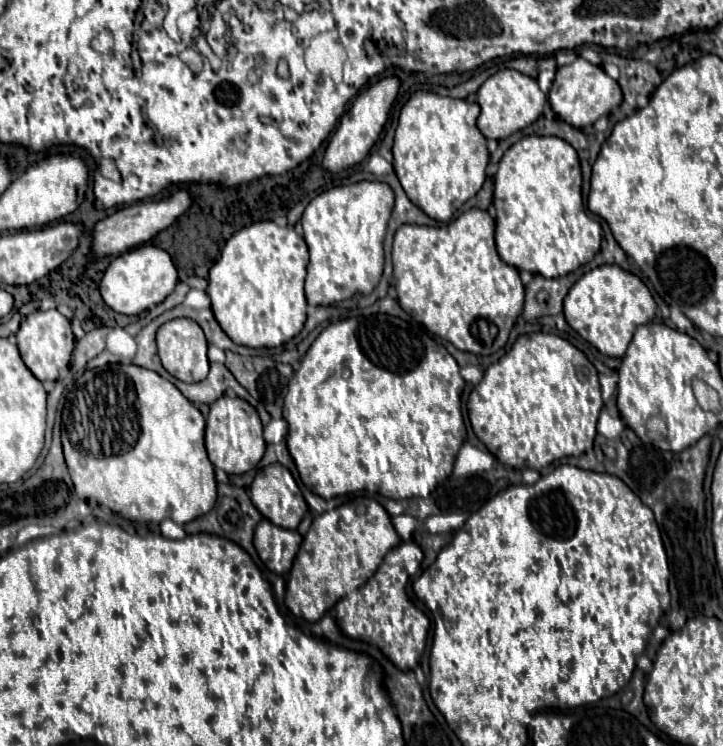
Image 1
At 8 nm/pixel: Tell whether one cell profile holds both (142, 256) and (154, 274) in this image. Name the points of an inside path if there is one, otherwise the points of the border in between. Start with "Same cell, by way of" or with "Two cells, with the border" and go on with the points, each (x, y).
Same cell, by way of (155, 259)

